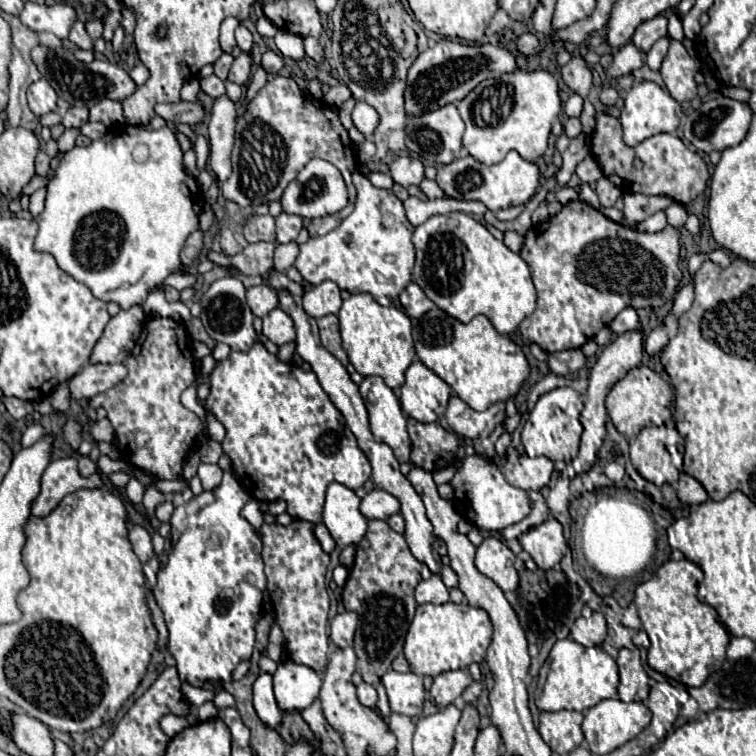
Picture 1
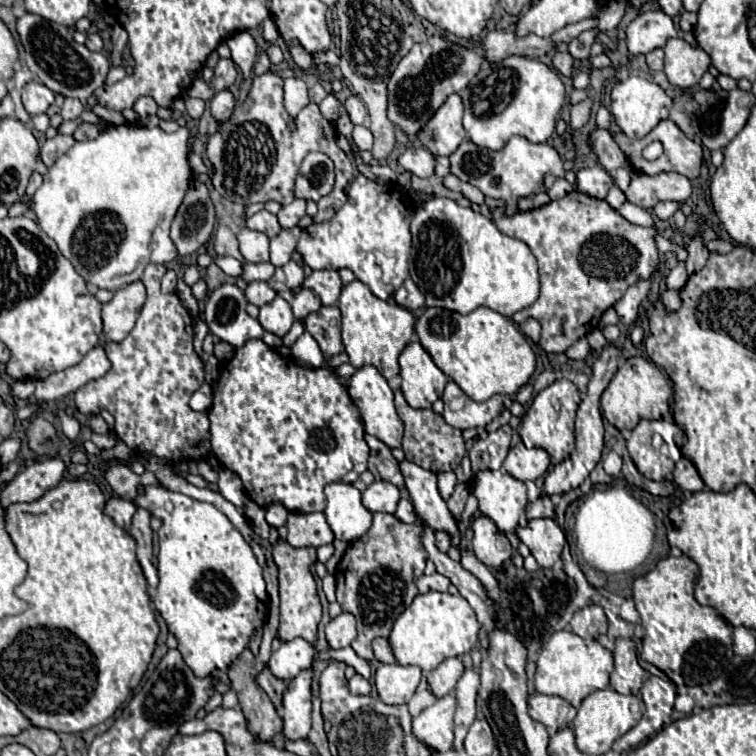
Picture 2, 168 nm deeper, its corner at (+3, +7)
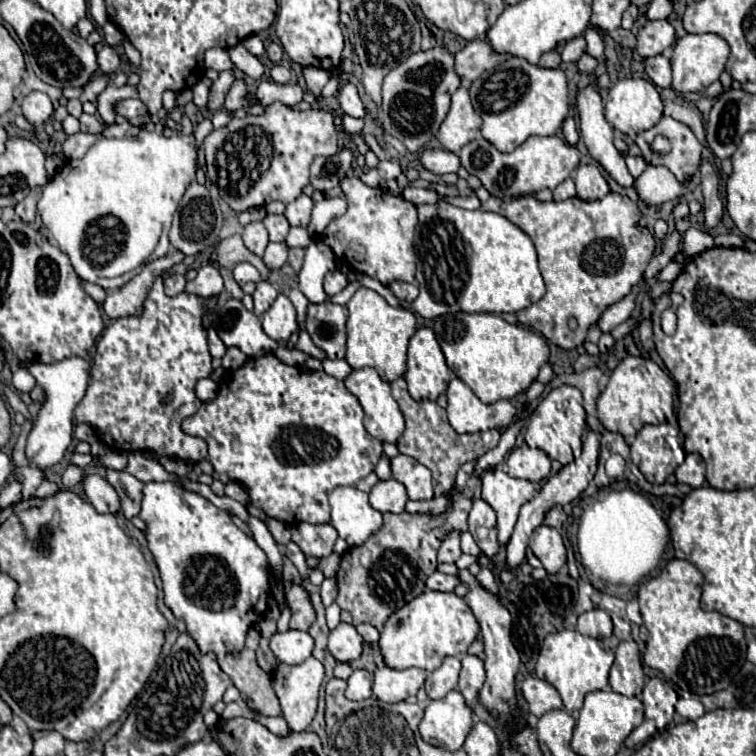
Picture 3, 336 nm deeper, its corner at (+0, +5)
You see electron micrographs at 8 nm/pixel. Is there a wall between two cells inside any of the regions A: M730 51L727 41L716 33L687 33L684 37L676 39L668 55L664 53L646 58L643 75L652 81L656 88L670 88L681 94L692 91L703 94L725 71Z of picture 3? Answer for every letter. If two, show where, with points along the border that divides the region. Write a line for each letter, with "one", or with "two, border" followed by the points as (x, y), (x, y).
A: two, border (668, 54), (671, 68), (670, 87)

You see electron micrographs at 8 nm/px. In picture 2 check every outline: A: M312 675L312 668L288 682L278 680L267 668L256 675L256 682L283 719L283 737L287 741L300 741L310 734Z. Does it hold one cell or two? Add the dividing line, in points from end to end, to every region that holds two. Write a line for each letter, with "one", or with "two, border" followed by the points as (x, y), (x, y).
A: two, border (287, 682), (283, 697), (280, 712)

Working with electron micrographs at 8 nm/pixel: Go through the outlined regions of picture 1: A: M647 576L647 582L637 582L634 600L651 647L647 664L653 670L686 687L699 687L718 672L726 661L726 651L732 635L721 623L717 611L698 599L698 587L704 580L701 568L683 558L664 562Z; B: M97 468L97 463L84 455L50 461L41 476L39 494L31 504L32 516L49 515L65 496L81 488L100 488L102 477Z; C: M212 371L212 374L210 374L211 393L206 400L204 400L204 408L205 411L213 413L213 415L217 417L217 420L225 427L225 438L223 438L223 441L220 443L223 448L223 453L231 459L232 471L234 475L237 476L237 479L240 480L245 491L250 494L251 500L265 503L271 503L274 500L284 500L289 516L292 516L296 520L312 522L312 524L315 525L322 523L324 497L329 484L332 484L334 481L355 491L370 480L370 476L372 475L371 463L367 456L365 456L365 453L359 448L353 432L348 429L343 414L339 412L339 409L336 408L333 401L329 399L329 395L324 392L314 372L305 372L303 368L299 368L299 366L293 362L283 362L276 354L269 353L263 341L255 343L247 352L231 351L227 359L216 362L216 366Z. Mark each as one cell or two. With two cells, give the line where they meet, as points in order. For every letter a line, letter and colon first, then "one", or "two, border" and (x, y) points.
A: one
B: two, border (78, 458), (77, 468), (82, 476), (86, 477), (96, 473)
C: one

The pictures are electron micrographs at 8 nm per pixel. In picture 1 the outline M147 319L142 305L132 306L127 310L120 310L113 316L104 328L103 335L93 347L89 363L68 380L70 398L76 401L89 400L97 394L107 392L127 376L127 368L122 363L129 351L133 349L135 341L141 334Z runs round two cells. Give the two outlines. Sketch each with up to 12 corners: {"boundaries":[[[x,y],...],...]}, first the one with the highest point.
{"boundaries":[[[142,305],[120,310],[89,363],[122,363],[147,319]],[[88,363],[68,380],[70,398],[89,400],[125,376],[123,363]]]}

